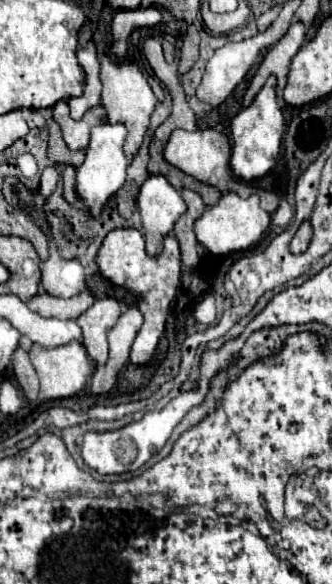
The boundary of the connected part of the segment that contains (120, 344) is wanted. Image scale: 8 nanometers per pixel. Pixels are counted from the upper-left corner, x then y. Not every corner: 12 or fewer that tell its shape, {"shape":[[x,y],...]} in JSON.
{"shape":[[129,307],[109,333],[103,377],[91,379],[95,395],[107,393],[129,361],[131,343],[143,323]]}

